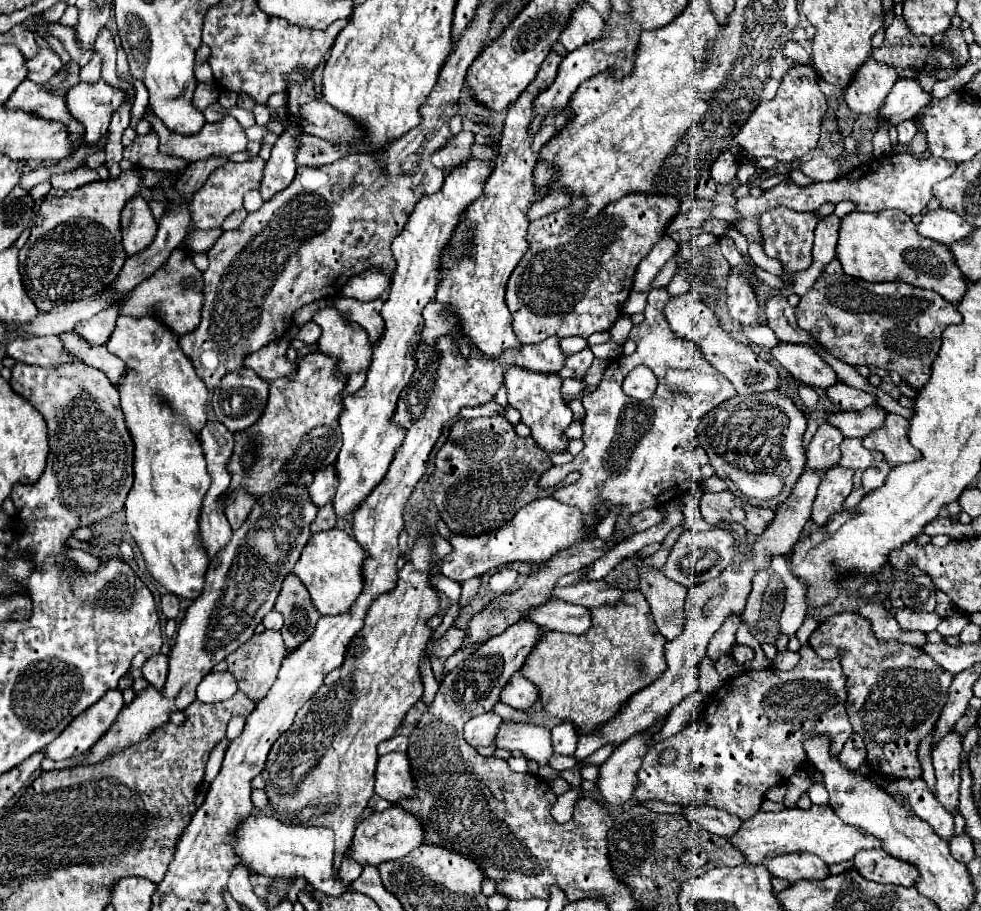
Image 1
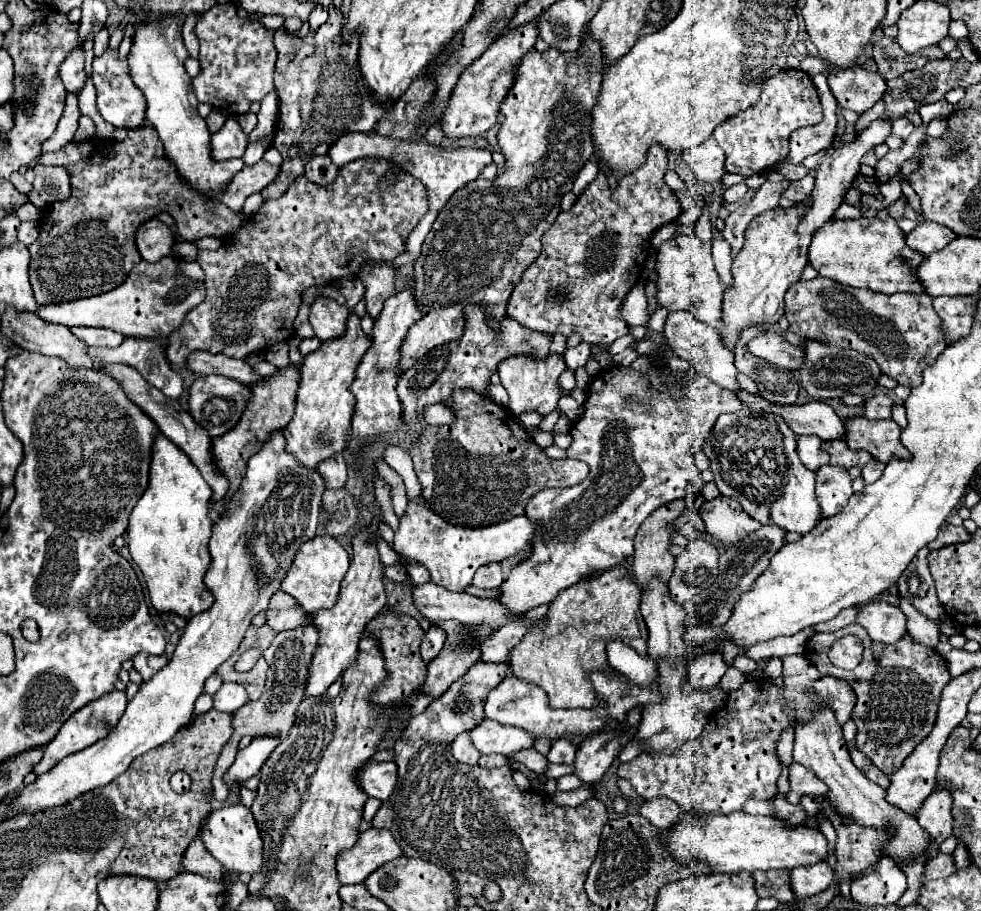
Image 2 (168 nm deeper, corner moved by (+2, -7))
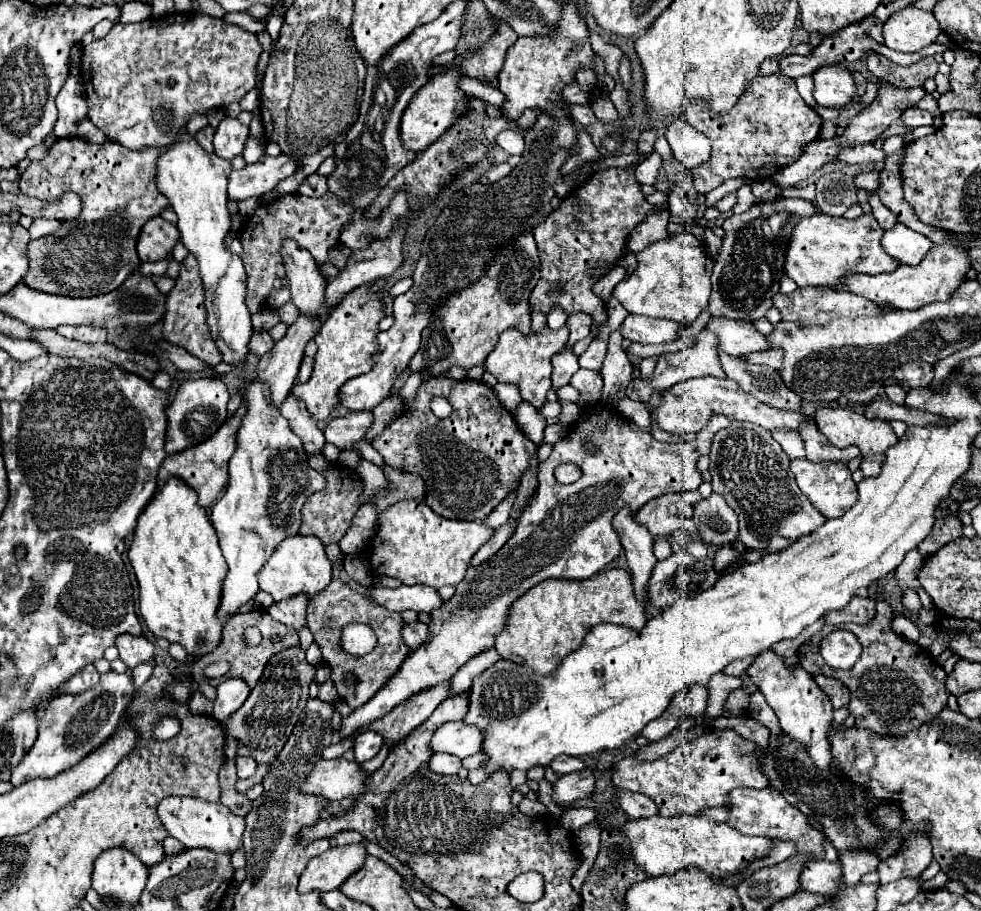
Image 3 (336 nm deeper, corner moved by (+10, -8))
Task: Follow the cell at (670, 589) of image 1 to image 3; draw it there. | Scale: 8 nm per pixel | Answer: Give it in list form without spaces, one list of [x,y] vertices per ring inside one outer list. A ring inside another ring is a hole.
[[[666,493],[662,497],[656,497],[648,503],[644,503],[638,513],[636,521],[646,525],[646,529],[654,535],[654,539],[666,537],[682,527],[682,513],[678,511],[680,493]]]

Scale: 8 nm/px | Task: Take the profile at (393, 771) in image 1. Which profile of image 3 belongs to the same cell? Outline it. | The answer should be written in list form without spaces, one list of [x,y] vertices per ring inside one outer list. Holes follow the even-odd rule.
[[[344,757],[338,759],[320,759],[312,773],[304,777],[298,785],[300,793],[326,797],[328,801],[340,801],[344,797],[358,797],[358,789],[362,789],[366,781],[364,771],[356,761],[348,761]]]

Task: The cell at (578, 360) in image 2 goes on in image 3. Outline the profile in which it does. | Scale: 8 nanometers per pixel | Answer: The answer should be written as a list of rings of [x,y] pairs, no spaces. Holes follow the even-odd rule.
[[[574,313],[572,317],[568,317],[566,321],[568,329],[570,329],[570,339],[568,343],[574,345],[576,341],[580,341],[582,337],[586,337],[590,333],[590,325],[592,325],[592,317],[586,313]]]

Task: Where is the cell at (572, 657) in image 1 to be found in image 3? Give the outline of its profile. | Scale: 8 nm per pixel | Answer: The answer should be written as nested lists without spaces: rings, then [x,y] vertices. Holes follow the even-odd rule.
[[[614,567],[584,581],[548,579],[534,585],[512,603],[506,625],[496,635],[494,647],[502,659],[526,663],[536,673],[550,675],[562,657],[578,649],[588,629],[598,623],[618,623],[632,629],[642,629],[642,625],[646,625],[646,611],[634,595],[628,571]]]

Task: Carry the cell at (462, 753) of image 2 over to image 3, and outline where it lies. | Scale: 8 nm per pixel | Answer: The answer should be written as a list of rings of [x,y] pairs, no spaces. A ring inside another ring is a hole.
[[[440,753],[440,755],[430,757],[428,767],[432,773],[438,773],[438,775],[456,775],[460,769],[460,759]]]

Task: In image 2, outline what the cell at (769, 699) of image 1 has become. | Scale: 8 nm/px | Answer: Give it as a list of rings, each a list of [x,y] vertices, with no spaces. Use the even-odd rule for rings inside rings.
[[[784,656],[782,662],[782,688],[776,686],[774,680],[748,680],[742,688],[728,694],[728,700],[708,718],[708,724],[700,736],[690,738],[670,756],[640,754],[630,762],[620,764],[618,778],[628,780],[636,794],[644,800],[670,798],[688,812],[732,814],[742,810],[750,798],[772,798],[776,780],[782,772],[776,754],[776,744],[782,730],[796,722],[810,722],[820,704],[822,708],[834,708],[838,724],[844,726],[850,720],[850,708],[856,704],[854,690],[846,684],[846,680],[820,674],[804,656]]]

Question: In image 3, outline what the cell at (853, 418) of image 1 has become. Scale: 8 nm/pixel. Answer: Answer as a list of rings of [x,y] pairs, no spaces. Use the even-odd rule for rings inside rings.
[[[712,375],[686,379],[686,381],[672,385],[670,389],[666,389],[662,393],[660,405],[650,411],[652,423],[656,423],[662,431],[680,433],[680,435],[702,431],[708,425],[712,415],[726,415],[730,421],[750,421],[750,423],[756,423],[756,425],[760,425],[768,431],[776,429],[776,427],[796,431],[798,425],[808,419],[802,413],[790,413],[790,411],[774,409],[774,407],[758,401],[754,395],[742,391],[736,381],[732,381],[728,377],[718,379],[718,377],[712,377]]]

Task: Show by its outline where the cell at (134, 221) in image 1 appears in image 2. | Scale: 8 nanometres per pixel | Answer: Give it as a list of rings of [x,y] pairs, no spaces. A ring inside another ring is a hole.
[[[150,218],[148,224],[142,224],[136,230],[136,248],[146,262],[158,262],[162,256],[168,256],[174,244],[174,234],[158,218]]]

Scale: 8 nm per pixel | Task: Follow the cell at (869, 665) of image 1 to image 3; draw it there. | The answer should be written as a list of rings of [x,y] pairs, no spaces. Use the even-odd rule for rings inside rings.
[[[878,601],[876,617],[868,625],[846,625],[848,631],[856,633],[862,645],[860,659],[848,671],[836,671],[826,663],[812,659],[812,653],[816,651],[814,645],[810,651],[800,655],[800,665],[810,673],[836,677],[850,689],[852,701],[848,709],[850,715],[856,717],[856,725],[860,729],[870,729],[886,735],[902,735],[922,725],[922,721],[934,719],[940,713],[940,709],[946,707],[948,689],[944,669],[934,663],[934,659],[928,655],[926,649],[894,635],[890,621],[892,621],[890,605],[886,601]]]

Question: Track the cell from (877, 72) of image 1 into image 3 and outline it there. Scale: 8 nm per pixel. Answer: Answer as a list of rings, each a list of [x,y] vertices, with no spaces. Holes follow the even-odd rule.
[[[824,65],[818,73],[812,75],[814,79],[814,99],[818,105],[842,109],[856,97],[856,85],[848,69],[842,65]]]

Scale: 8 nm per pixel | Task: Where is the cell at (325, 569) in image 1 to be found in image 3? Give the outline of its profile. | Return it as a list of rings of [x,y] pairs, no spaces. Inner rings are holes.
[[[312,535],[286,537],[274,549],[274,553],[264,563],[264,567],[258,571],[260,589],[270,593],[274,601],[290,597],[294,593],[310,593],[314,597],[316,593],[326,589],[330,581],[332,581],[332,565],[324,553],[324,545],[318,541],[318,537]]]

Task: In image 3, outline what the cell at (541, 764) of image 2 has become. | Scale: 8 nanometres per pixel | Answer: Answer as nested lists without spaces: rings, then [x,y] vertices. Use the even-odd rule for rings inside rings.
[[[478,752],[470,757],[462,759],[462,766],[466,768],[469,772],[470,770],[482,767],[486,759],[488,759],[488,757],[486,757],[484,753]]]

